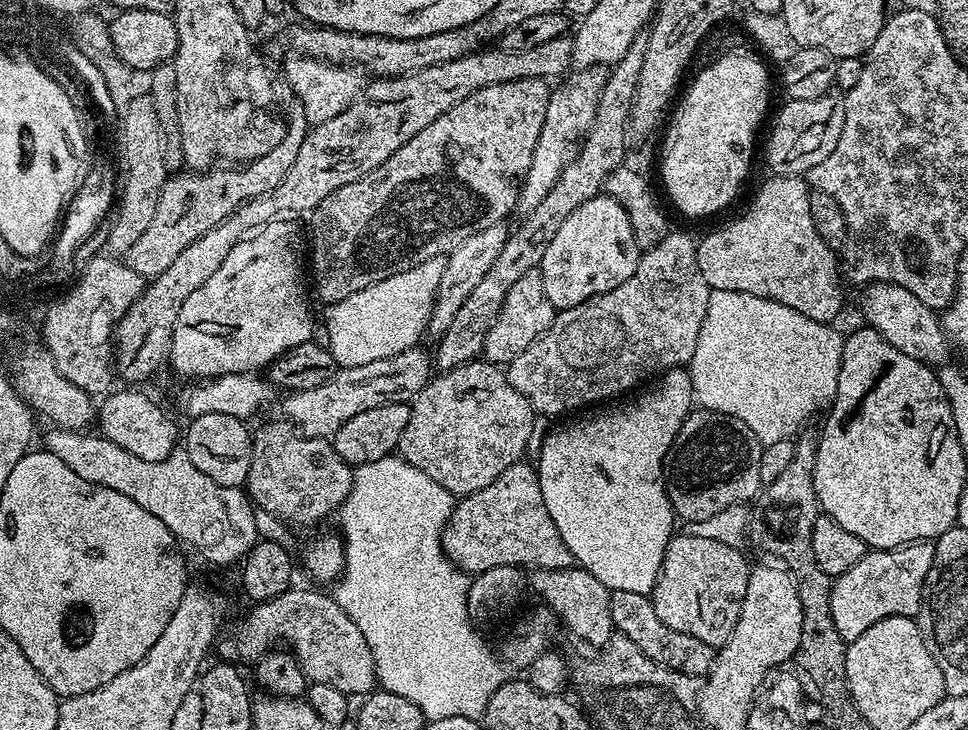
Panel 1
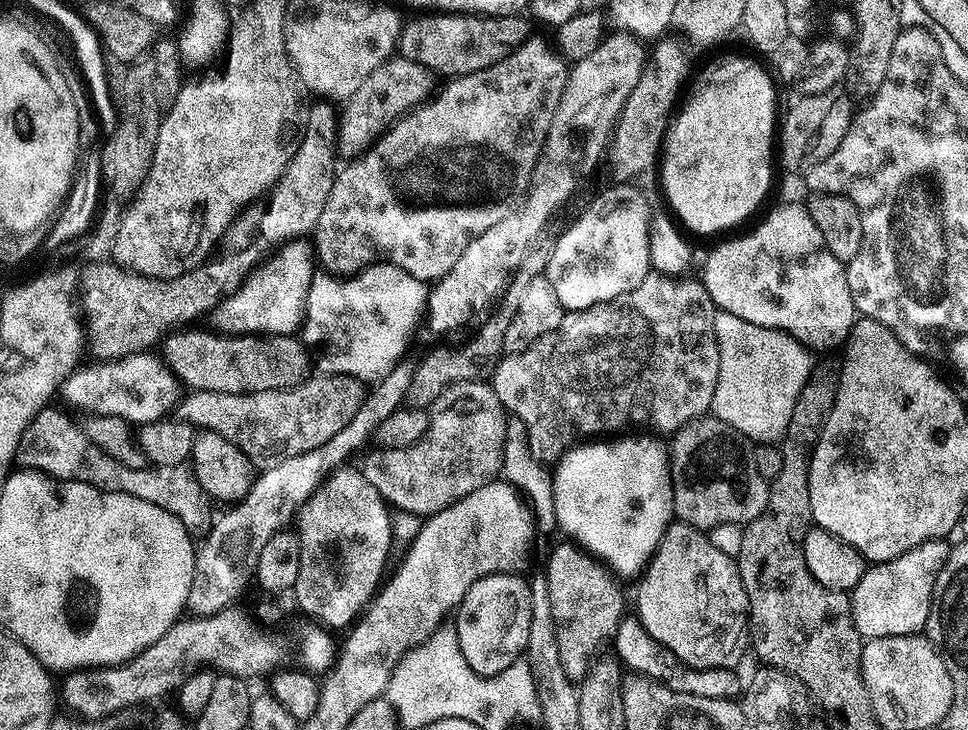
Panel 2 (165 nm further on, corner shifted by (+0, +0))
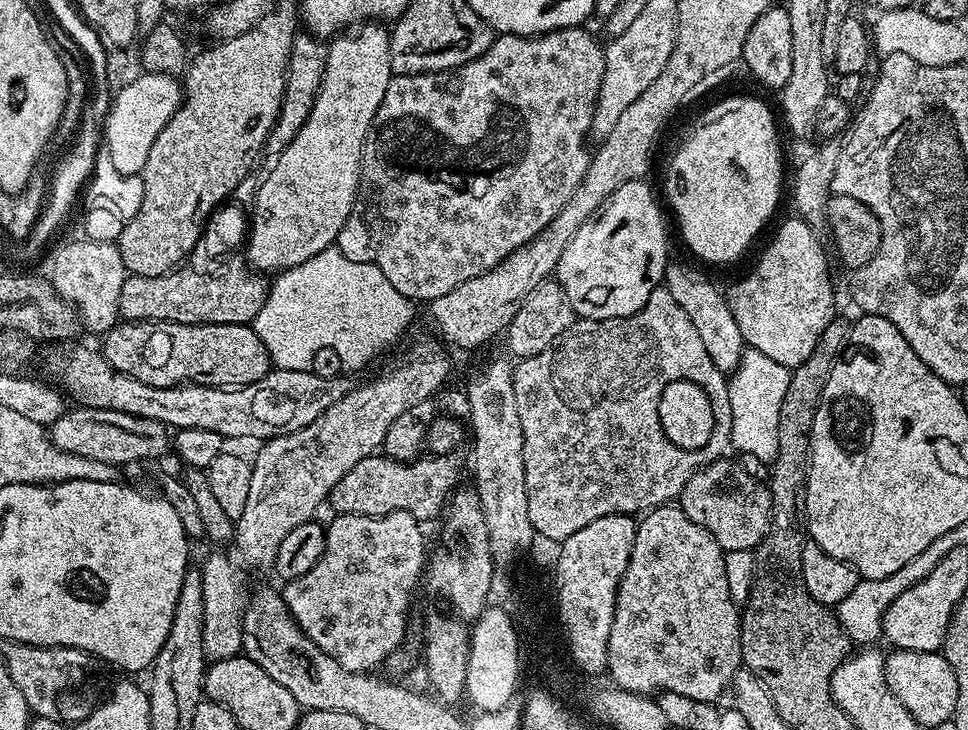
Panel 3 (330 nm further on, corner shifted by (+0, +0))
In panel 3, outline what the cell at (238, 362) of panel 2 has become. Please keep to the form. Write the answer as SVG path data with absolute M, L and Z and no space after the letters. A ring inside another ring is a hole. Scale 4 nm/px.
M133 320L131 322L116 323L108 332L103 333L102 340L104 340L104 345L102 345L104 357L106 362L110 362L110 366L114 366L114 370L118 370L130 378L138 378L138 382L146 382L150 386L166 386L169 388L175 384L205 384L215 388L231 388L258 382L258 378L265 376L273 367L266 346L262 346L262 340L258 338L256 331L246 324L171 324L165 320Z

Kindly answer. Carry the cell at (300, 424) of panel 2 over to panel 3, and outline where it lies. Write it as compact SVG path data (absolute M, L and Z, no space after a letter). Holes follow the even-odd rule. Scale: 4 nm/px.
M76 406L73 409L73 412L72 409L65 410L62 418L50 425L50 435L58 450L82 454L82 458L94 458L113 466L132 464L135 460L152 460L167 448L169 451L170 429L162 422L105 408Z

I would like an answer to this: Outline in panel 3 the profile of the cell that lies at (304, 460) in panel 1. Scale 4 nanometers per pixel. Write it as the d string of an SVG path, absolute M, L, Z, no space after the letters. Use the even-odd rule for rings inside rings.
M394 512L380 517L364 517L364 516L343 516L337 515L336 521L331 525L327 525L324 537L326 538L326 546L322 558L318 558L318 562L314 566L314 570L310 570L310 574L302 574L302 578L294 578L287 581L283 585L282 595L286 606L290 610L290 614L294 618L294 622L303 632L310 638L310 642L314 642L314 646L318 646L326 654L330 654L330 658L334 658L348 672L371 673L379 664L383 665L388 657L397 651L396 647L404 640L404 631L408 628L408 607L412 604L412 591L417 591L418 583L421 581L422 573L426 568L426 552L424 556L424 532L421 521L416 520L410 513Z

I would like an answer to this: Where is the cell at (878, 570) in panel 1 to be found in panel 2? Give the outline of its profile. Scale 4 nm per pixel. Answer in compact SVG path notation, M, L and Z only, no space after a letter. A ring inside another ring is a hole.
M947 539L927 540L890 562L872 564L850 593L854 626L861 637L915 636L928 627L934 582L948 557Z

